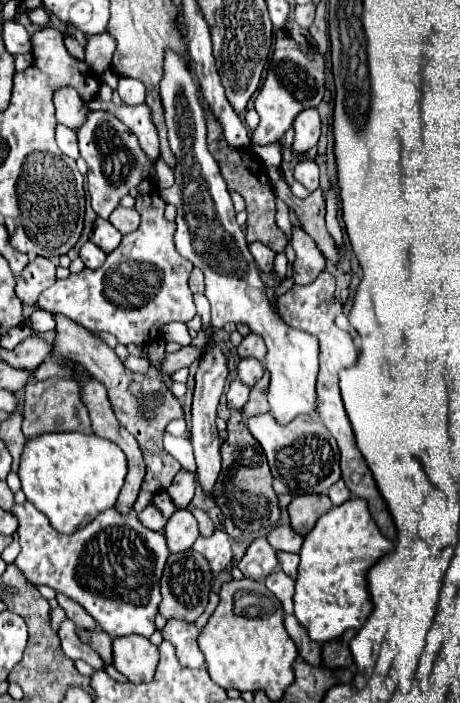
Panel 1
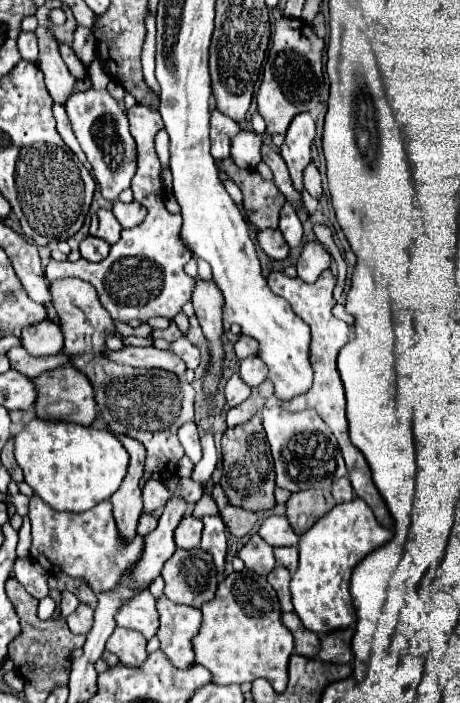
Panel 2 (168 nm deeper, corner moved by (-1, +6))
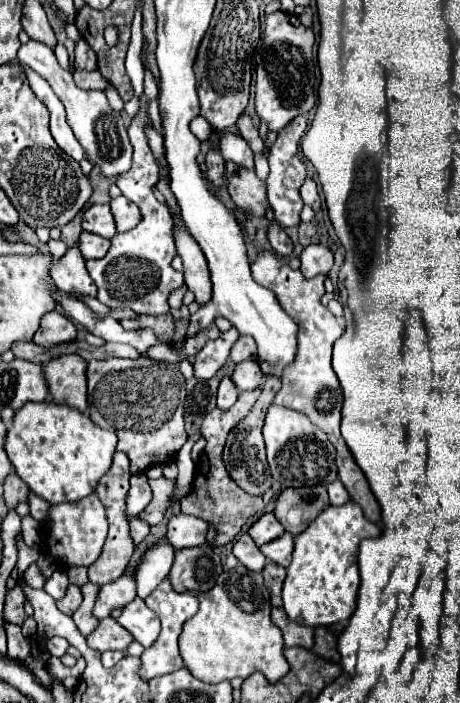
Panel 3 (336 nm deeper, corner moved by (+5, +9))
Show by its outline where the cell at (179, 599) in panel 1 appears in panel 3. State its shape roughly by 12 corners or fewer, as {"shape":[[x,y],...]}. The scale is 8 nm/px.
{"shape":[[203,545],[181,549],[169,571],[179,593],[205,593],[223,567]]}

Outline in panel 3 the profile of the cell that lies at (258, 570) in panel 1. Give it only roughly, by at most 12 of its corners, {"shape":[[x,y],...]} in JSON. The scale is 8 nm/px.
{"shape":[[243,533],[233,545],[233,555],[251,571],[263,571],[265,555]]}

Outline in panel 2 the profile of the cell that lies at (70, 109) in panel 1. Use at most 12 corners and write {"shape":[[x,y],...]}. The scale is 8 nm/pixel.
{"shape":[[41,26],[37,66],[53,102],[65,104],[75,78],[61,60],[57,40]]}

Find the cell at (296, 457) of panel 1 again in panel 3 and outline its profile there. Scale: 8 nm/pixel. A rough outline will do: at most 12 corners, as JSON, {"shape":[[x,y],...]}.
{"shape":[[271,405],[263,437],[275,481],[337,481],[335,447],[305,415]]}

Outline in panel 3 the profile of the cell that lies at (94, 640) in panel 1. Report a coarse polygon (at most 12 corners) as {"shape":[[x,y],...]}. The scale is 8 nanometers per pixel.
{"shape":[[69,585],[57,609],[73,615],[81,605],[81,589]]}

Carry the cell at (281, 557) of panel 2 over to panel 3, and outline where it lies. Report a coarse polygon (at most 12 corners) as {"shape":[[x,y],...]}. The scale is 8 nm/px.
{"shape":[[293,535],[281,537],[261,547],[269,561],[289,567]]}

